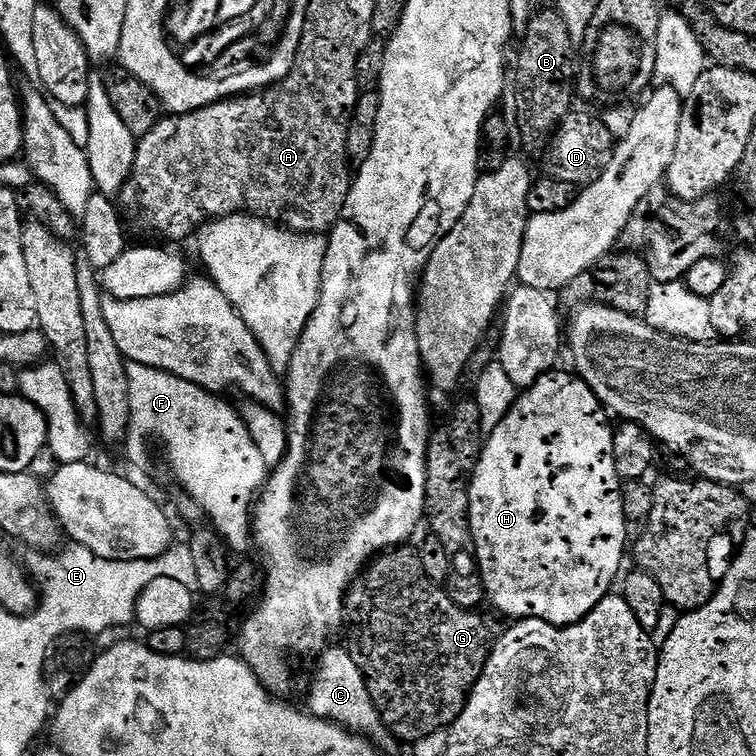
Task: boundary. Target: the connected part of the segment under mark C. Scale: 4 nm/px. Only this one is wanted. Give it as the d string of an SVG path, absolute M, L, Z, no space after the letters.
M347 647L332 648L319 657L320 669L316 672L316 685L308 692L307 711L319 720L331 720L334 724L343 724L345 728L363 734L375 742L381 749L397 747L398 741L388 727L382 722L378 710L374 706L374 698L370 698L370 690L366 690L366 682L362 678L362 670L354 666L354 658Z

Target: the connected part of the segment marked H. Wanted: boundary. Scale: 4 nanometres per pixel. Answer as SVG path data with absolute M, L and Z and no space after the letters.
M553 370L529 388L523 389L506 418L498 422L493 432L487 433L484 447L480 450L480 458L470 472L468 493L470 526L476 543L476 562L490 604L492 600L493 606L502 615L512 616L516 620L541 620L565 628L567 624L577 624L579 620L586 618L586 614L590 614L590 610L594 610L594 606L598 606L598 602L602 602L602 598L613 591L612 583L615 582L616 575L617 580L621 575L620 563L624 560L624 543L628 540L630 528L624 523L624 511L620 501L622 481L614 470L614 428L611 423L608 425L609 413L585 380L581 380L579 375L567 376L560 371Z

